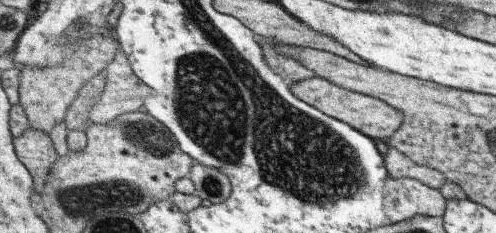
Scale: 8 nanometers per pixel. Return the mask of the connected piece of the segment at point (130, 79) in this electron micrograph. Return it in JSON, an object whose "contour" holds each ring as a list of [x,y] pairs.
{"contour":[[[121,51],[113,63],[105,69],[109,83],[101,93],[101,99],[91,109],[91,123],[111,123],[125,113],[139,113],[145,105],[153,103],[155,89],[151,89],[129,63],[125,51]]]}

